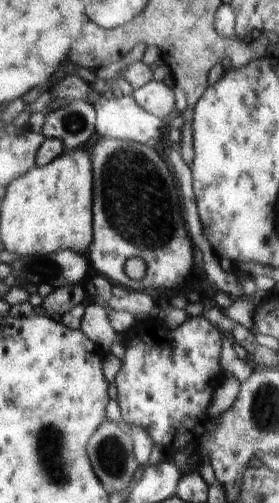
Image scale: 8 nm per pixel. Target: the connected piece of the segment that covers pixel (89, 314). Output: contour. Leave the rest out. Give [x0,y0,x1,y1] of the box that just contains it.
[80,301,123,352]

